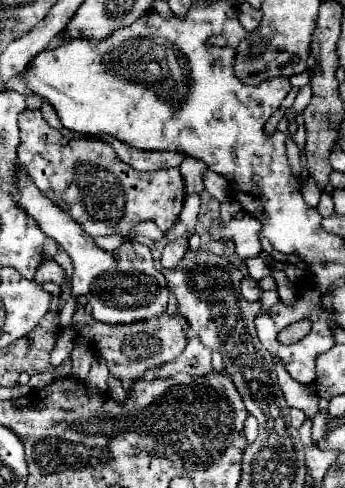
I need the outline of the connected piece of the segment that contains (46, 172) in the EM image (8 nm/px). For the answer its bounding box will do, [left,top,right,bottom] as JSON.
[18,109,186,235]

